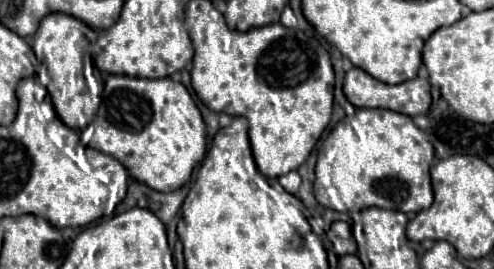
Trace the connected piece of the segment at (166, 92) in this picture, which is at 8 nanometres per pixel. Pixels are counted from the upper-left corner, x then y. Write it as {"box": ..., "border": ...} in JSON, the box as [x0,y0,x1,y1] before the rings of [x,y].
{"box":[80,75,207,193],"border":[[[109,75],[105,81],[101,107],[97,117],[80,134],[80,142],[85,147],[90,147],[107,153],[121,161],[129,175],[133,175],[137,181],[145,183],[147,187],[169,193],[179,187],[183,187],[191,171],[197,163],[203,161],[207,153],[207,131],[205,121],[191,99],[189,91],[171,77],[165,79],[139,79],[139,77],[127,77],[127,75]]]}

